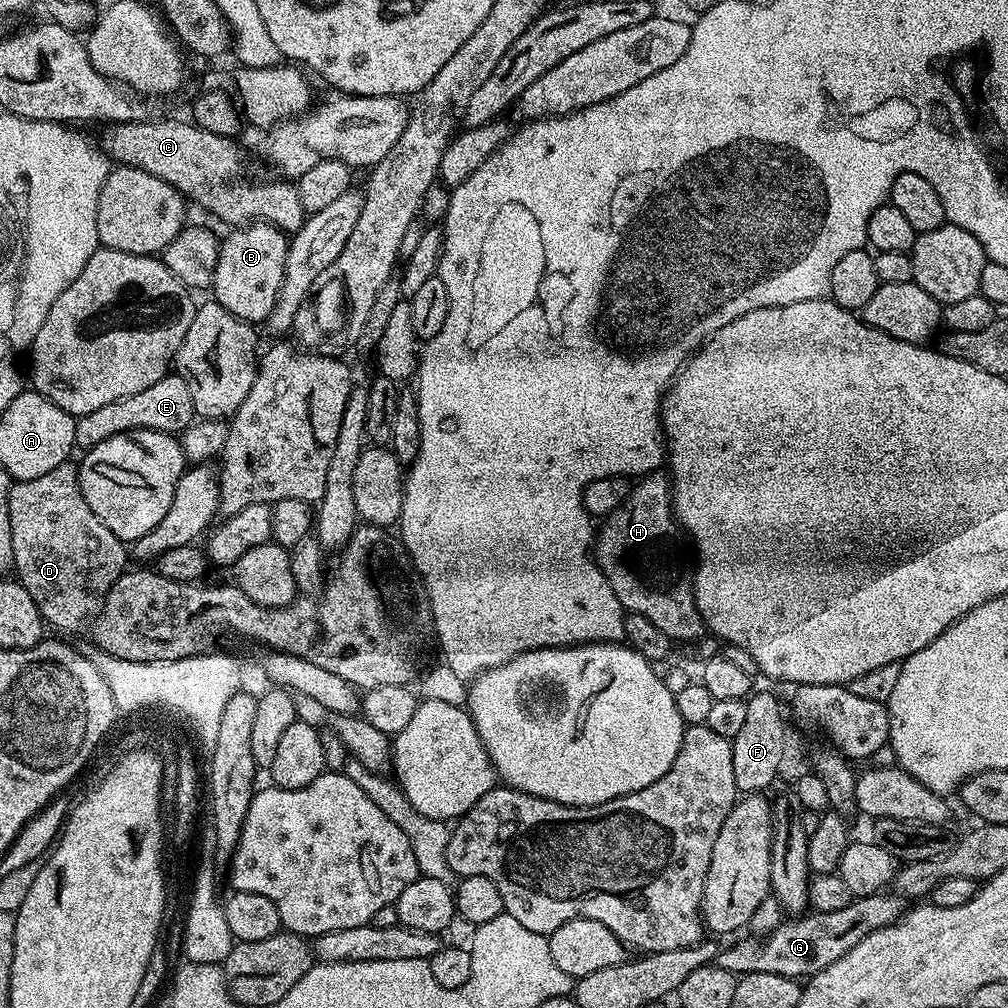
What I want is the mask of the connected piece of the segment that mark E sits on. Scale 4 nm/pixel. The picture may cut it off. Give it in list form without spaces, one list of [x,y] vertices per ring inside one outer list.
[[[169,374],[154,382],[154,386],[142,390],[142,394],[130,394],[130,398],[110,402],[110,406],[102,406],[98,410],[90,410],[90,414],[77,416],[74,430],[76,448],[87,450],[98,446],[98,442],[106,442],[106,438],[114,438],[114,434],[133,432],[139,428],[183,434],[193,424],[195,416],[196,408],[192,405],[186,382],[182,382],[178,375]]]

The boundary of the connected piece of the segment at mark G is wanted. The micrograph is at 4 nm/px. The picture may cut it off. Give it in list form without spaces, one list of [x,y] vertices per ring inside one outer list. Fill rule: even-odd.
[[[884,890],[873,896],[857,896],[842,910],[809,911],[807,914],[785,919],[763,942],[749,938],[750,940],[740,940],[729,948],[725,947],[718,957],[718,963],[721,968],[737,974],[765,972],[793,978],[811,978],[826,970],[830,962],[838,962],[842,954],[854,950],[854,946],[858,946],[862,938],[870,938],[870,934],[896,923],[905,911],[905,901]]]

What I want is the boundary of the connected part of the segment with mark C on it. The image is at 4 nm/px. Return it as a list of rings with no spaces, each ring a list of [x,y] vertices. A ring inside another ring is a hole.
[[[131,120],[125,124],[105,127],[102,151],[109,161],[120,166],[146,170],[162,182],[170,182],[189,201],[201,204],[212,216],[227,226],[243,226],[257,220],[273,224],[285,234],[297,232],[303,226],[306,213],[298,202],[295,183],[284,178],[247,180],[242,176],[244,152],[230,136],[210,134],[184,120]]]

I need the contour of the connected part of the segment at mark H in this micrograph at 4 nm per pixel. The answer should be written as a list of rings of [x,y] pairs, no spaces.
[[[664,470],[649,472],[639,477],[632,485],[632,493],[599,525],[594,536],[594,559],[610,582],[610,590],[624,607],[625,613],[642,614],[642,618],[650,618],[662,634],[666,634],[673,642],[691,642],[705,635],[706,627],[702,614],[696,605],[692,589],[693,573],[690,564],[684,561],[684,544],[680,541],[682,529],[672,509],[672,481],[669,473]]]

